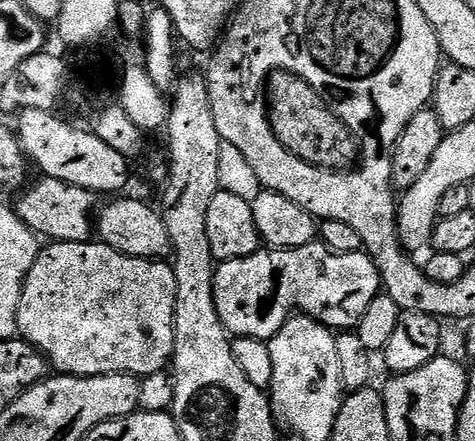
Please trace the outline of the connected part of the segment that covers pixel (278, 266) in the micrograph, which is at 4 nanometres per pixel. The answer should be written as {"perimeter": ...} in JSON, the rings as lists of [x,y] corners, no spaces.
{"perimeter":[[[319,240],[293,250],[261,248],[254,256],[220,262],[214,276],[214,304],[218,304],[218,316],[222,316],[222,324],[229,335],[237,338],[273,338],[297,312],[333,331],[348,332],[358,326],[366,308],[381,290],[380,273],[367,252],[339,254]]]}

